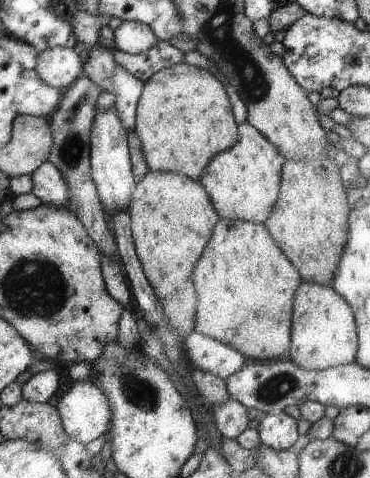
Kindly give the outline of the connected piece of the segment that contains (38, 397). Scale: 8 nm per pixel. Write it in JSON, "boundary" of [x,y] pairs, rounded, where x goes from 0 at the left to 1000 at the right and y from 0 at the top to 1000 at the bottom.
{"boundary":[[[154,770],[103,778],[62,805],[62,831],[92,843],[127,845],[146,835],[146,826],[157,826],[168,805],[162,797]]]}

